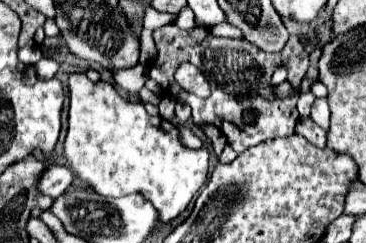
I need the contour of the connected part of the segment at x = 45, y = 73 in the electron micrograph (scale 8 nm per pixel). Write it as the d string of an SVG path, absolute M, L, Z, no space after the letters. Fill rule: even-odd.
M41 58L36 64L37 77L41 80L49 80L54 77L59 68L59 64L53 59Z

